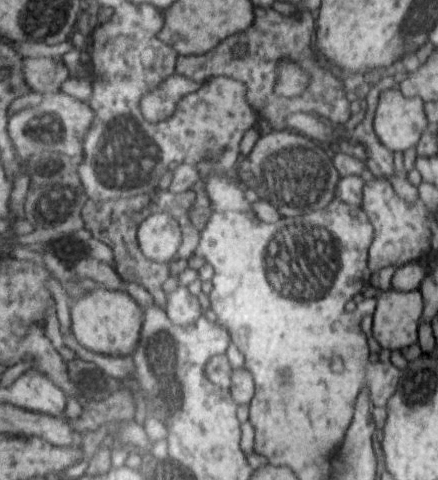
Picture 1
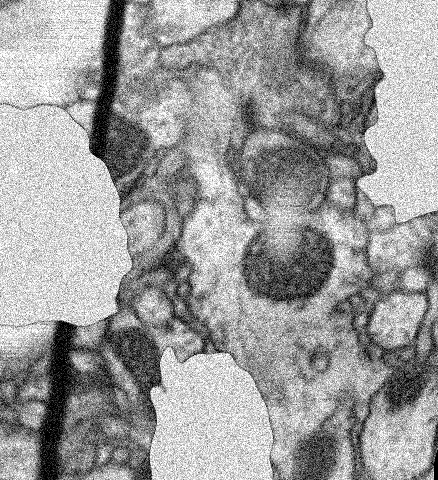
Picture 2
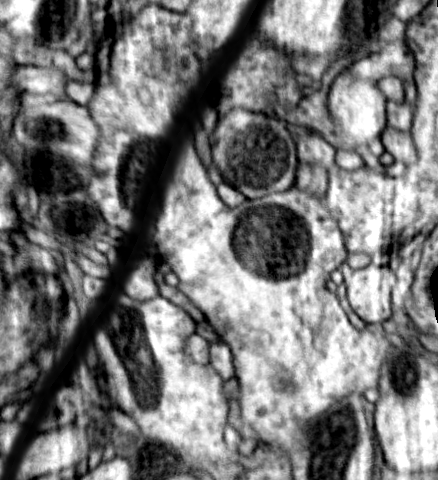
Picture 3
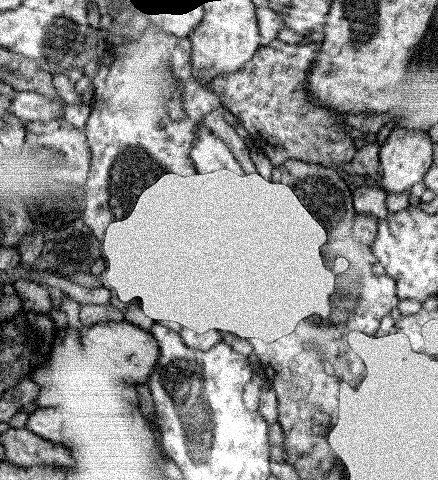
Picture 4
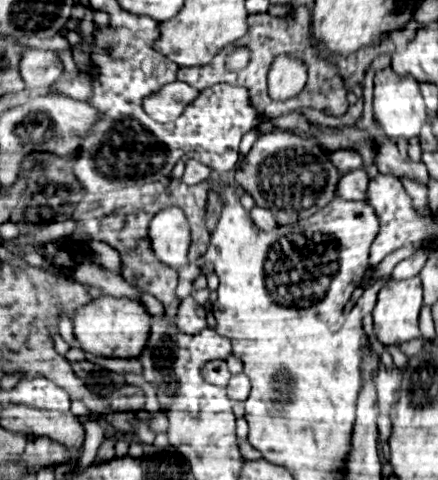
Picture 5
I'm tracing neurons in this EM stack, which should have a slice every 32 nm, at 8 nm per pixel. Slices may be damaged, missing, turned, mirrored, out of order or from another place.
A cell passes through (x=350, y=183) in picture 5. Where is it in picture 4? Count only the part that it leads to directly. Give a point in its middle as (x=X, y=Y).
(x=364, y=230)

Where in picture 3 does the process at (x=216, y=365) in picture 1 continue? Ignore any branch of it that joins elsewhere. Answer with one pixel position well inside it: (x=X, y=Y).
(x=197, y=345)

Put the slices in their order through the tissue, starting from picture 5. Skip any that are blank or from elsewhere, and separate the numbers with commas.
5, 1, 2, 3, 4

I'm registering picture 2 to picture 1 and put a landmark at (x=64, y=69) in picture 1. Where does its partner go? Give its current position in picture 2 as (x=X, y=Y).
(x=88, y=77)

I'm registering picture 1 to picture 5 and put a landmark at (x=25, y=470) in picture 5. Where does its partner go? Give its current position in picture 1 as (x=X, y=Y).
(x=16, y=473)

